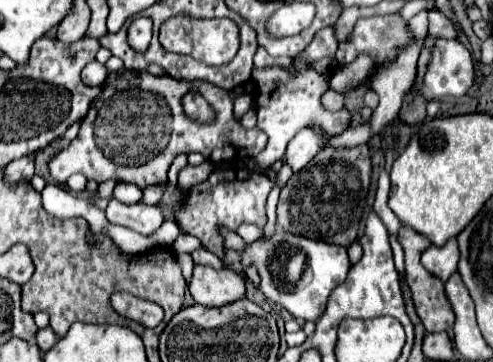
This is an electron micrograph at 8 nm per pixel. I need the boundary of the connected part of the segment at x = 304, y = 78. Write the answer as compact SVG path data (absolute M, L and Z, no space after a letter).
M301 58L293 60L295 66L295 74L291 74L287 68L279 68L279 66L269 66L269 68L261 68L261 70L253 70L251 80L255 82L255 88L259 90L263 84L273 82L273 90L269 94L267 100L255 100L255 110L257 110L257 126L269 136L267 148L255 158L257 164L261 166L271 166L273 162L281 160L287 148L287 142L303 128L307 128L309 124L319 124L325 132L329 134L341 134L345 132L347 126L351 126L351 114L349 110L339 110L339 112L331 112L325 110L321 104L321 96L329 90L329 74L319 74L311 68L309 62L303 62Z

